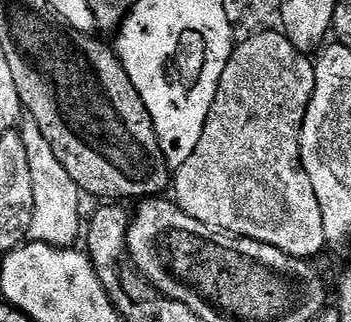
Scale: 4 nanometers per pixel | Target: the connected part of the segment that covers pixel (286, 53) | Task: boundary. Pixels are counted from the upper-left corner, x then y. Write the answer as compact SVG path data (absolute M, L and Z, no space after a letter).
M283 31L256 32L241 44L239 41L226 62L226 70L222 70L202 138L198 138L194 154L186 158L182 167L175 169L174 200L180 209L217 232L257 240L294 258L316 258L326 248L328 239L326 230L322 230L322 206L318 206L314 186L310 186L310 178L300 161L300 131L314 94L315 81L315 63L297 50Z

